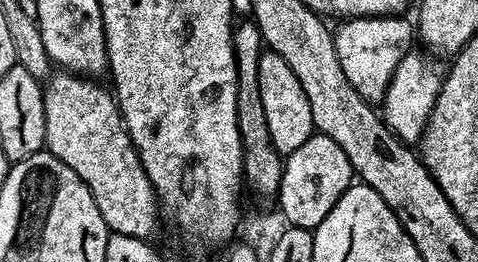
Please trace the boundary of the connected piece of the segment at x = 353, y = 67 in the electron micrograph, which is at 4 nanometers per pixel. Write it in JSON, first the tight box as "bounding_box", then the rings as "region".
{"bounding_box":[333,16,415,104],"region":[[[382,16],[380,18],[350,18],[340,23],[341,27],[333,30],[335,52],[339,56],[339,65],[343,68],[343,76],[351,80],[351,88],[363,96],[363,100],[370,104],[381,104],[385,101],[385,93],[393,77],[395,68],[405,59],[405,55],[414,49],[415,26],[405,16]]]}

